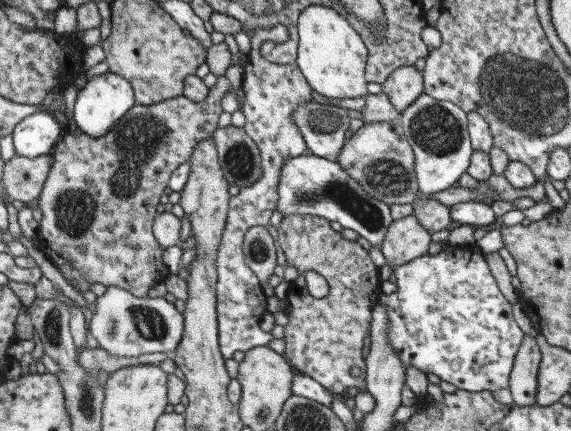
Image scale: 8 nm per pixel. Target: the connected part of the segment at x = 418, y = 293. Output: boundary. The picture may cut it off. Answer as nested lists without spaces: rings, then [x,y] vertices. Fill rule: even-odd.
[[[445,249],[442,250],[442,253],[435,255],[426,253],[419,259],[410,260],[408,263],[394,266],[393,273],[397,277],[395,282],[398,286],[397,292],[390,296],[381,295],[378,297],[377,304],[380,304],[387,309],[387,314],[390,318],[389,342],[397,351],[405,368],[408,366],[414,366],[420,369],[420,371],[434,373],[434,375],[437,375],[442,381],[452,383],[454,387],[461,390],[471,392],[493,392],[498,391],[498,389],[508,389],[513,363],[525,334],[520,330],[518,323],[514,320],[511,303],[508,302],[500,292],[495,277],[491,274],[487,261],[484,261],[484,258],[480,257],[480,253],[474,253],[474,251],[462,251],[462,249],[456,249],[456,253],[446,253]]]

